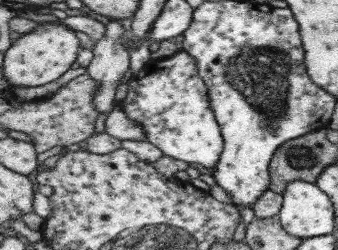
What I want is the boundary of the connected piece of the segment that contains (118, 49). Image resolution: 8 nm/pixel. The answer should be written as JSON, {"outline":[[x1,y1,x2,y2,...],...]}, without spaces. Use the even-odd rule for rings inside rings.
{"outline":[[109,19,105,25,104,36,96,40,91,48,92,58,85,73,98,82,93,96,93,105,98,113,111,111,117,107,114,95,120,77,128,70,129,51,127,45,120,42,125,31,120,20]]}

